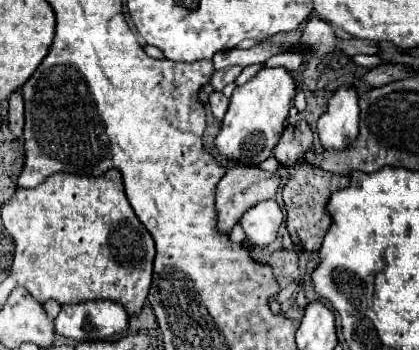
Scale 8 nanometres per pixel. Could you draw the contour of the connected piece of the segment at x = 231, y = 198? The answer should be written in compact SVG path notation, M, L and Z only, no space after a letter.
M258 166L230 168L216 190L218 228L230 232L248 208L256 206L256 202L274 198L278 186L280 176L276 172L266 172Z

